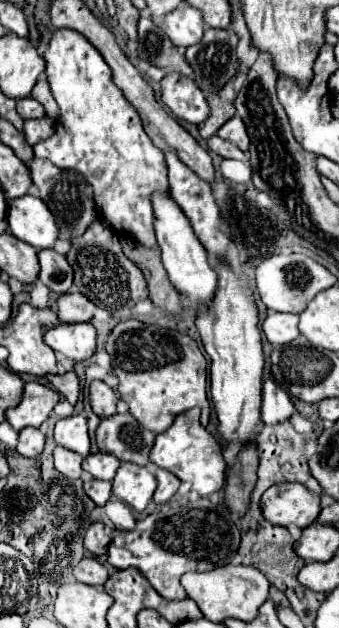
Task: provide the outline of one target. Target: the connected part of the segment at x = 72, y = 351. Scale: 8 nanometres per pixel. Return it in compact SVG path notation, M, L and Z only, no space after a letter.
M90 322L58 324L44 334L44 342L74 362L88 360L96 348L96 330Z

